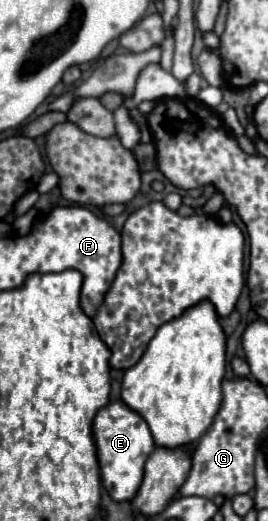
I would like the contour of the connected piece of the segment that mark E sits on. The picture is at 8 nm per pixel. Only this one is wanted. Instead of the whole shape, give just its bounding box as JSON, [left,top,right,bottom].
[93,401,155,501]

